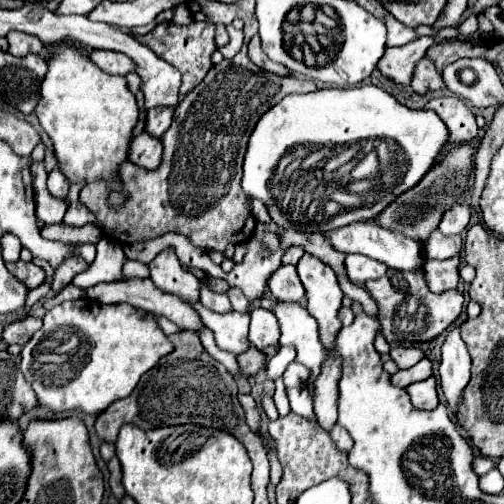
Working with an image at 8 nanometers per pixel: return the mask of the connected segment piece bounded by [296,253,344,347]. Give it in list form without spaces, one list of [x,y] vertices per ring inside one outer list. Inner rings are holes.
[[[304,253],[298,261],[298,275],[306,289],[306,309],[320,325],[320,339],[324,345],[332,345],[338,329],[342,327],[336,313],[342,305],[342,289],[338,285],[336,273],[330,265]]]

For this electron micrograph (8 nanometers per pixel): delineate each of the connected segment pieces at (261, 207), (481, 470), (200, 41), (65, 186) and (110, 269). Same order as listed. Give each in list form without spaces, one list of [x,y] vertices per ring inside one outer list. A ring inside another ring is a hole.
[[[253,199],[251,201],[251,211],[257,220],[262,221],[262,223],[266,224],[271,223],[271,218],[266,209],[266,206],[259,199]]]
[[[480,455],[480,457],[476,457],[474,459],[474,471],[478,473],[478,475],[484,475],[484,473],[488,473],[490,469],[494,469],[496,467],[496,463],[492,461],[492,459],[488,459],[488,457],[484,457],[484,455]]]
[[[192,21],[190,25],[174,25],[174,23],[158,23],[150,33],[138,37],[140,43],[150,47],[158,57],[174,65],[182,73],[182,85],[180,85],[180,97],[188,95],[192,87],[196,87],[204,75],[212,69],[210,55],[214,53],[214,25],[210,21]]]
[[[54,167],[48,175],[48,191],[58,199],[66,199],[68,189],[70,189],[70,181],[66,179],[66,175],[58,167]]]
[[[106,235],[96,245],[98,255],[92,263],[92,267],[84,273],[78,273],[72,281],[72,285],[88,289],[92,285],[98,285],[102,281],[118,281],[122,279],[122,263],[124,263],[124,251],[122,245],[116,239],[106,239]]]

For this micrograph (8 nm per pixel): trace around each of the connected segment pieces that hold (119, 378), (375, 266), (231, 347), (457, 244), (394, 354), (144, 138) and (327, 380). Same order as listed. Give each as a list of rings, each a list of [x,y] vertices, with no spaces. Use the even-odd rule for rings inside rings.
[[[76,299],[64,301],[44,315],[44,325],[22,347],[20,369],[34,389],[38,403],[54,415],[72,415],[74,411],[84,415],[96,415],[104,411],[112,401],[128,397],[138,385],[140,377],[172,349],[172,343],[156,325],[152,315],[144,315],[144,311],[128,303],[102,307],[92,299]]]
[[[346,255],[346,271],[354,283],[366,283],[370,279],[380,279],[388,269],[384,263],[376,263],[376,259],[368,259],[366,255]]]
[[[194,303],[192,307],[200,313],[204,325],[210,331],[214,331],[214,339],[220,349],[230,351],[234,355],[240,355],[248,349],[246,329],[250,323],[250,315],[242,315],[236,311],[230,311],[226,315],[216,315],[216,313],[204,309],[202,303]]]
[[[434,231],[430,239],[424,243],[426,255],[430,259],[450,259],[460,255],[462,251],[462,237],[460,235],[442,235],[440,231]],[[430,249],[430,253],[428,253]]]
[[[398,345],[398,347],[390,349],[390,357],[396,361],[396,365],[400,369],[408,369],[408,367],[416,365],[424,357],[424,353],[418,347],[402,347],[402,345]]]
[[[146,131],[136,135],[132,139],[132,147],[130,147],[128,159],[132,163],[136,163],[136,165],[146,167],[146,169],[156,169],[162,163],[160,139],[156,139],[154,135],[148,135]]]
[[[326,359],[322,373],[314,383],[314,413],[318,425],[324,431],[330,431],[336,425],[336,399],[338,399],[338,379],[340,379],[340,361]]]

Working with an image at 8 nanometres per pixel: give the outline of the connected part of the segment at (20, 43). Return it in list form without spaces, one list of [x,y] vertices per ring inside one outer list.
[[[10,31],[6,35],[8,43],[10,43],[10,53],[16,55],[16,57],[24,57],[24,55],[30,55],[30,53],[42,53],[44,45],[38,37],[34,35],[28,35],[28,33],[22,33],[22,31]]]

